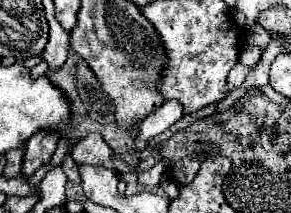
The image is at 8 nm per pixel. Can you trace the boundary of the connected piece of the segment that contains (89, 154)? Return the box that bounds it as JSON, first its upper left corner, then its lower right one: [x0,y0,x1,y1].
[71,133,131,175]

